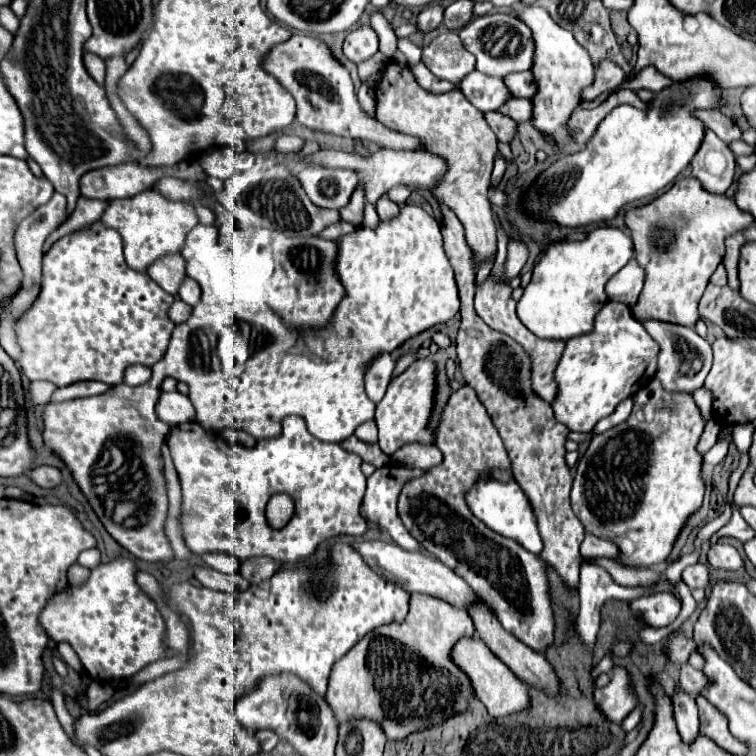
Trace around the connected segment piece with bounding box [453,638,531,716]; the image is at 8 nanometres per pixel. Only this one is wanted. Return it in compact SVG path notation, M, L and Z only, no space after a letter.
M479 638L459 640L453 648L453 660L457 660L457 666L467 676L471 676L477 698L485 704L491 716L509 716L513 712L527 712L531 708L527 686L521 680L517 680L517 676L513 676L513 672Z

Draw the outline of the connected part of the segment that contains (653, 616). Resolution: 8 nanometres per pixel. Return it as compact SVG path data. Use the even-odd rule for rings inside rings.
M655 592L651 596L631 600L631 610L639 614L649 626L661 628L669 626L679 616L681 600L675 592Z

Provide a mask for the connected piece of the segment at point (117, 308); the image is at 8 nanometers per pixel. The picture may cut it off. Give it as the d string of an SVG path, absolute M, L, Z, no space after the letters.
M89 224L79 232L59 238L43 258L43 286L37 304L17 326L23 358L21 372L29 380L51 380L59 388L79 380L101 380L109 386L123 382L123 372L131 364L153 366L169 344L175 328L169 318L173 296L161 290L147 272L135 272L123 258L123 242L115 230Z

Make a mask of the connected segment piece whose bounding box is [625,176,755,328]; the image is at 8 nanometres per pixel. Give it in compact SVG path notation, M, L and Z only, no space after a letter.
M693 176L677 180L653 202L631 208L625 214L625 224L631 230L635 258L645 270L643 290L633 306L635 318L655 318L693 328L699 320L699 298L723 260L725 238L749 228L753 222L749 212L737 208L733 196L707 192Z

